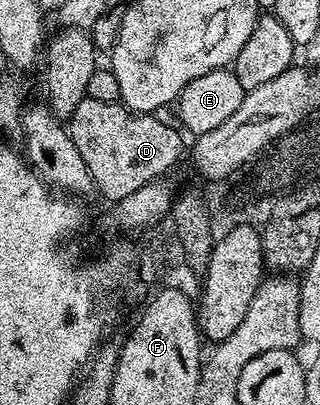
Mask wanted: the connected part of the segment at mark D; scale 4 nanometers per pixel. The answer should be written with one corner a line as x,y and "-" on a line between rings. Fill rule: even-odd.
85,96
74,108
74,114
67,117
66,127
74,146
78,146
78,154
82,154
82,162
86,162
86,170
90,170
95,191
100,191
108,202
115,202
134,194
146,182
168,174
180,155
185,155
186,140
184,144
179,127
163,124
159,115
131,112
110,100

